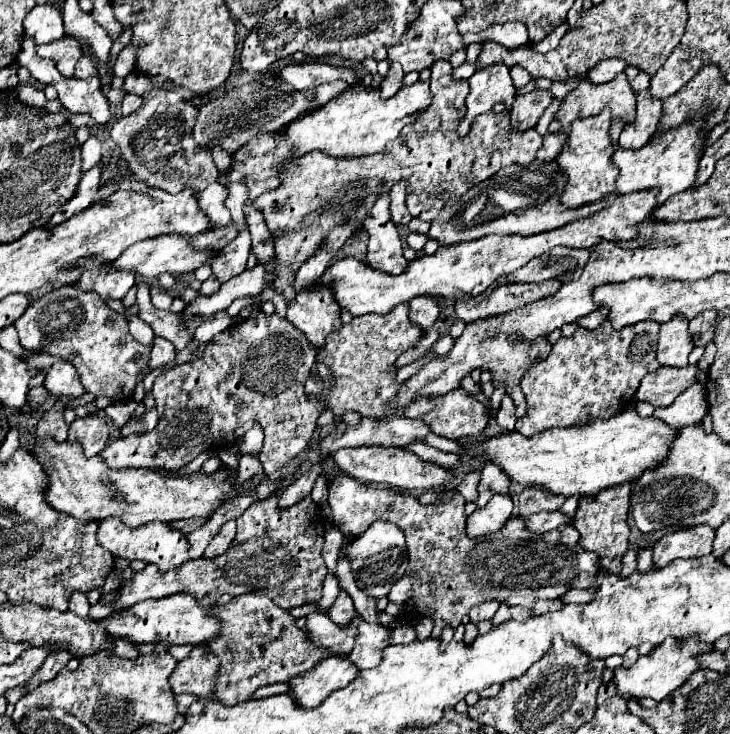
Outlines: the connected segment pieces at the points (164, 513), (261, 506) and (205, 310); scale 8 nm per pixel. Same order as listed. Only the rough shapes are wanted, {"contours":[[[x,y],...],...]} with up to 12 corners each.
{"contours":[[[79,444],[31,452],[49,504],[137,528],[211,514],[235,492],[223,472],[163,478],[111,470]],[[305,496],[257,500],[217,558],[149,564],[113,606],[195,594],[265,594],[279,608],[321,600],[325,522]],[[255,266],[221,284],[209,298],[197,296],[187,304],[185,316],[209,316],[231,306],[239,296],[257,296],[265,278]]]}

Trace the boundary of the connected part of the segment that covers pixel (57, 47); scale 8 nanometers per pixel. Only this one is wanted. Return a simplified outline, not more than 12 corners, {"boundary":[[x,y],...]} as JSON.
{"boundary":[[73,36],[37,46],[51,58],[63,76],[71,78],[83,54],[83,44]]}

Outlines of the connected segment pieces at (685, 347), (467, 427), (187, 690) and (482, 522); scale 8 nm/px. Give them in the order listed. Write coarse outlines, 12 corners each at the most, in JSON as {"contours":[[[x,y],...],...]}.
{"contours":[[[685,318],[661,326],[657,360],[685,368],[693,350]],[[463,388],[415,398],[397,414],[423,420],[433,434],[479,434],[487,410]],[[195,646],[171,674],[175,694],[213,700],[219,658]],[[495,494],[467,518],[467,536],[483,538],[503,528],[514,504]]]}

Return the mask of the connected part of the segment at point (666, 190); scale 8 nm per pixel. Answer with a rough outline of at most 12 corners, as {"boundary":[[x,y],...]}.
{"boundary":[[701,118],[617,148],[615,192],[657,188],[657,206],[691,188]]}

